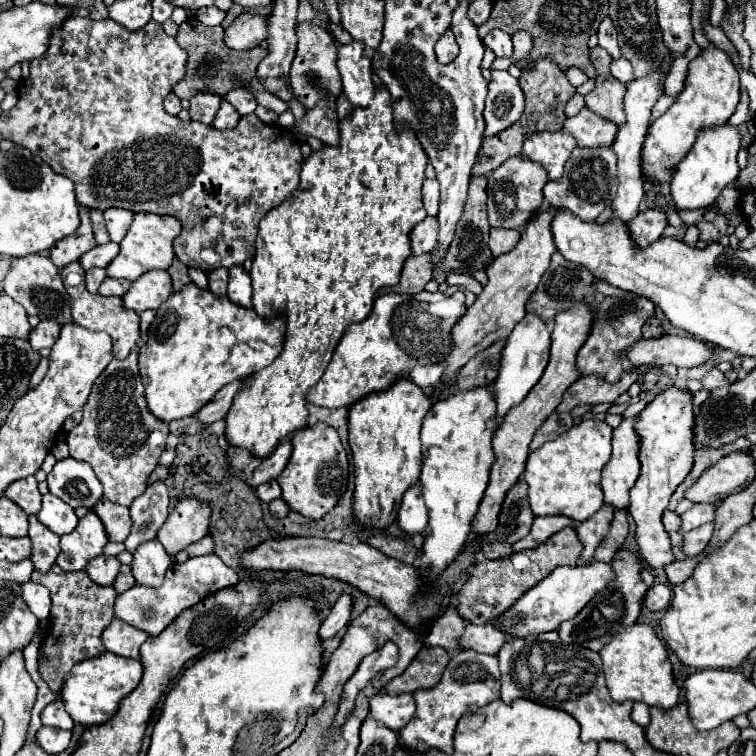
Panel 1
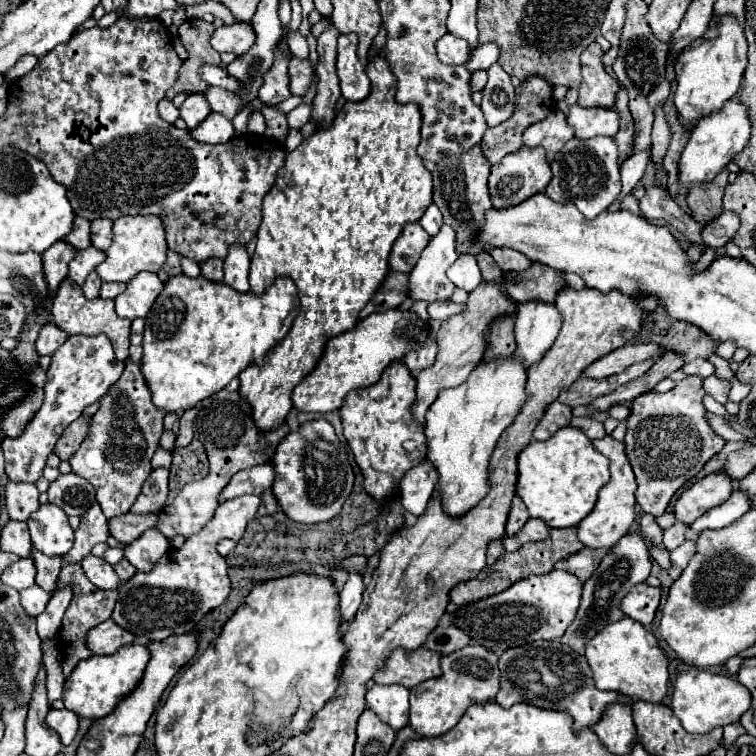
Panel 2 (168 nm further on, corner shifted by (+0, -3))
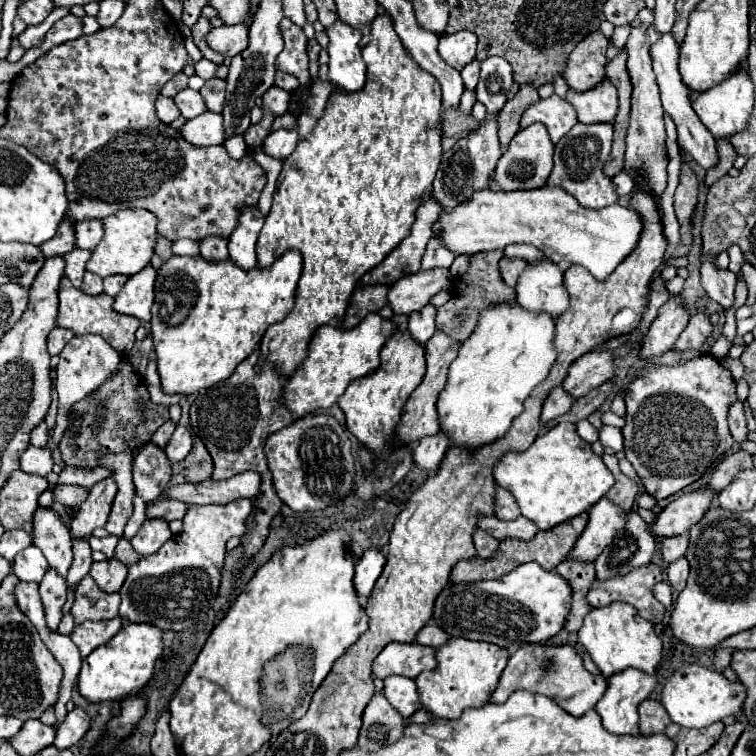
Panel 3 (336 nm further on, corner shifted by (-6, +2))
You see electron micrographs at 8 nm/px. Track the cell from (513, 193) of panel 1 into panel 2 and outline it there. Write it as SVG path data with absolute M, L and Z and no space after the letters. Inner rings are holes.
M522 146L520 150L504 156L504 160L500 164L492 166L492 172L490 172L490 178L488 178L492 204L494 204L494 208L508 208L508 206L520 204L526 198L530 198L538 192L544 192L544 188L548 186L550 180L552 180L552 170L546 162L544 148Z

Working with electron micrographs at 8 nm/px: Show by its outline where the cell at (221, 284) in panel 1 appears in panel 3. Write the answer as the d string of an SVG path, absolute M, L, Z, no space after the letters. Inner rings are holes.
M212 237L212 239L204 239L200 243L200 255L206 261L228 261L228 251L226 251L228 241Z

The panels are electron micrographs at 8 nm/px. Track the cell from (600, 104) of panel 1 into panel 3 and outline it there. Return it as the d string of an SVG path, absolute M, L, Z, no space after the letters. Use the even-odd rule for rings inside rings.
M594 31L570 53L568 67L562 73L570 89L584 93L606 79L606 47L608 39L600 31Z

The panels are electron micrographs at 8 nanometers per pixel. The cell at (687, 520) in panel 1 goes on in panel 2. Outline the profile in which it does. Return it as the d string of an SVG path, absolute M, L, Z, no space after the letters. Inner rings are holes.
M734 484L734 492L730 494L730 498L724 504L704 512L690 528L696 534L702 530L708 530L708 528L724 528L724 526L736 522L740 516L744 516L750 510L750 506L752 504L750 504L748 494L744 490L740 490L738 484Z

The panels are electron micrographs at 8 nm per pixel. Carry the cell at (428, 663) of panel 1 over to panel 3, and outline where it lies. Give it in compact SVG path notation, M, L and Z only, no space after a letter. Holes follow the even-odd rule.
M388 643L372 665L372 673L378 679L388 675L404 675L416 679L422 671L436 669L436 653L432 647L418 643Z

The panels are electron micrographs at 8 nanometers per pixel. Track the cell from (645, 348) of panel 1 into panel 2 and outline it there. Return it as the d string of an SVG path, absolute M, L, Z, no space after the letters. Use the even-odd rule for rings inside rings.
M624 344L618 350L612 350L610 354L592 362L582 372L582 376L594 378L594 380L608 378L612 374L622 372L624 368L628 368L634 362L640 362L640 360L646 360L652 356L662 356L662 354L664 354L664 348L660 348L658 344Z

